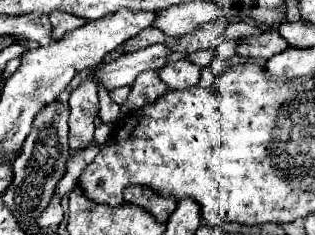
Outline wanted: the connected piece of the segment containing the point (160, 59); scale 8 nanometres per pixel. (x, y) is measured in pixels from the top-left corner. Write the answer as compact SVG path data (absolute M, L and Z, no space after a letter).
M162 44L146 46L136 52L128 52L126 56L102 66L96 76L102 86L108 90L120 88L120 86L132 86L136 76L144 70L160 70L168 64L168 56L172 50L166 50Z

